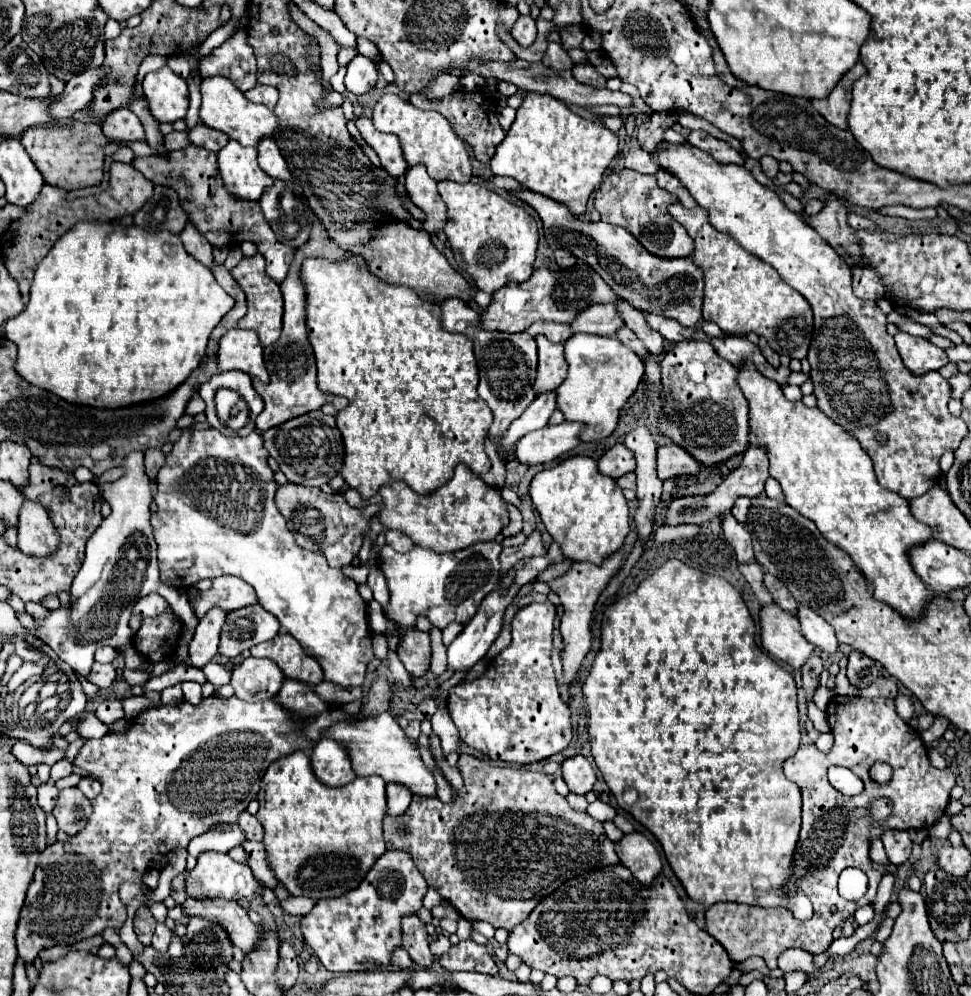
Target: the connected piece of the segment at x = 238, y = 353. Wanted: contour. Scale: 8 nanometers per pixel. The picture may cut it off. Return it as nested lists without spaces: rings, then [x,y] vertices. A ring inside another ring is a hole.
[[[233,328],[219,340],[217,362],[221,370],[241,370],[249,376],[269,382],[269,374],[263,362],[263,348],[255,332]]]

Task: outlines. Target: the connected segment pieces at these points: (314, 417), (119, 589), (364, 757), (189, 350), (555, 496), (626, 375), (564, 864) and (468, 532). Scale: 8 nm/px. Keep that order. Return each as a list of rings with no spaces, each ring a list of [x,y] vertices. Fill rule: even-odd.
[[[321,410],[307,412],[303,416],[287,420],[277,428],[263,432],[263,440],[269,454],[279,462],[281,472],[293,484],[305,486],[327,484],[335,474],[339,474],[345,458],[343,438],[335,426],[335,416],[327,416]],[[299,478],[303,478],[303,482],[299,482]]]
[[[143,452],[129,454],[129,458],[125,458],[125,462],[123,462],[123,468],[125,468],[123,478],[98,484],[101,496],[111,506],[111,514],[101,522],[101,526],[91,534],[91,538],[87,542],[85,562],[83,562],[79,574],[75,576],[71,592],[69,592],[71,604],[69,606],[61,604],[57,610],[49,610],[49,616],[43,620],[35,620],[35,630],[31,630],[31,634],[35,638],[39,638],[49,648],[53,648],[63,662],[67,662],[75,672],[79,672],[83,676],[89,674],[89,670],[93,666],[93,654],[99,646],[103,646],[103,644],[119,644],[121,646],[121,644],[129,644],[133,640],[133,632],[129,628],[131,610],[139,602],[139,598],[143,598],[151,592],[159,592],[165,600],[169,600],[171,608],[175,610],[177,618],[183,622],[185,628],[193,630],[197,626],[197,618],[189,606],[185,590],[173,590],[169,586],[161,586],[161,582],[159,582],[157,544],[155,544],[153,530],[149,524],[149,518],[151,518],[149,504],[153,502],[153,494],[151,494],[151,482],[145,476],[145,468],[143,468]]]
[[[381,712],[377,716],[369,716],[369,718],[361,718],[361,720],[357,718],[357,720],[337,722],[333,726],[329,726],[329,730],[325,730],[323,736],[337,740],[345,746],[349,760],[351,760],[351,768],[357,776],[375,774],[375,776],[381,776],[385,782],[405,784],[413,794],[435,796],[437,786],[435,786],[433,774],[427,770],[427,766],[419,758],[417,746],[405,738],[403,728],[397,724],[397,720],[389,712]]]
[[[79,222],[77,226],[73,226],[73,232],[65,234],[65,238],[61,238],[61,242],[57,242],[57,246],[53,246],[47,258],[41,260],[41,264],[37,266],[33,284],[31,284],[31,300],[19,316],[5,322],[5,336],[17,344],[15,372],[27,382],[31,382],[33,386],[53,392],[71,404],[93,406],[93,408],[121,408],[121,406],[131,406],[131,404],[163,398],[169,392],[173,392],[173,388],[181,386],[189,378],[189,374],[201,364],[211,330],[233,308],[233,304],[235,304],[233,298],[217,284],[211,270],[205,270],[201,262],[193,260],[191,254],[185,252],[177,234],[169,234],[169,232],[151,234],[147,230],[137,230],[135,226],[123,228],[111,222],[103,222],[103,224]]]
[[[571,456],[535,474],[529,494],[547,532],[559,544],[563,556],[573,562],[591,562],[599,566],[613,550],[623,546],[629,534],[627,500],[617,482],[597,470],[593,458]]]
[[[575,334],[565,342],[565,362],[569,366],[567,378],[557,388],[557,408],[563,412],[567,422],[581,422],[585,428],[581,430],[581,442],[595,442],[603,440],[613,434],[617,428],[619,412],[629,400],[629,396],[637,390],[641,378],[643,378],[643,360],[625,344],[617,342],[617,338],[607,336],[589,336],[589,334]]]
[[[461,754],[459,756],[459,764],[457,764],[461,776],[463,776],[463,782],[465,782],[465,792],[463,794],[457,794],[455,800],[451,802],[441,802],[439,798],[421,798],[421,796],[413,796],[411,804],[408,809],[401,816],[385,816],[383,818],[383,834],[385,834],[385,844],[387,844],[387,850],[404,850],[411,854],[413,852],[413,862],[417,866],[417,870],[423,874],[423,878],[427,880],[427,884],[431,888],[435,888],[443,900],[447,900],[449,904],[453,904],[459,914],[471,922],[475,920],[485,920],[489,922],[493,928],[503,928],[507,932],[511,932],[517,924],[521,924],[523,920],[529,918],[529,914],[533,912],[533,908],[543,900],[547,898],[551,892],[557,890],[559,884],[571,880],[571,878],[577,878],[589,870],[595,870],[595,868],[601,868],[601,866],[609,866],[609,864],[617,864],[619,858],[615,854],[615,844],[605,836],[603,832],[603,824],[593,820],[587,812],[575,812],[567,800],[563,796],[557,794],[557,790],[553,788],[553,780],[551,776],[547,774],[541,774],[541,772],[531,772],[531,770],[525,770],[525,768],[519,768],[519,770],[513,770],[513,768],[497,768],[497,766],[489,766],[485,760],[479,760],[479,758],[473,758],[469,754]]]
[[[459,464],[451,482],[435,490],[433,494],[419,496],[405,482],[393,482],[389,486],[383,486],[379,494],[385,500],[383,510],[377,514],[381,524],[391,530],[401,530],[417,546],[435,552],[457,552],[477,542],[495,540],[503,526],[509,524],[507,502],[501,498],[499,490],[487,486],[465,464]]]

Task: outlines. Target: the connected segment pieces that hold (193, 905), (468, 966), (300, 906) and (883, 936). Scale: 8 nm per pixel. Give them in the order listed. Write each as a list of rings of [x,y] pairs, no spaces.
[[[187,898],[181,904],[181,908],[189,918],[197,916],[197,918],[205,918],[209,922],[223,926],[223,930],[229,934],[233,946],[241,948],[243,952],[253,950],[253,946],[257,946],[257,942],[261,938],[261,928],[249,920],[247,910],[241,908],[237,902],[223,900],[223,898],[215,898],[215,900]]]
[[[471,938],[461,940],[457,946],[451,946],[449,954],[443,954],[439,962],[449,972],[479,972],[487,976],[499,974],[499,968],[487,948],[475,944]]]
[[[289,896],[289,898],[281,900],[279,904],[281,904],[283,912],[289,916],[305,916],[315,906],[315,902],[311,898],[295,898],[295,896]]]
[[[885,917],[881,922],[875,937],[878,942],[884,942],[891,934],[894,925],[894,920],[890,917]]]

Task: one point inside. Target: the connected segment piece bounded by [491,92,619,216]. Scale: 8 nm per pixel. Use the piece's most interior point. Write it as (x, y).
(548, 149)

